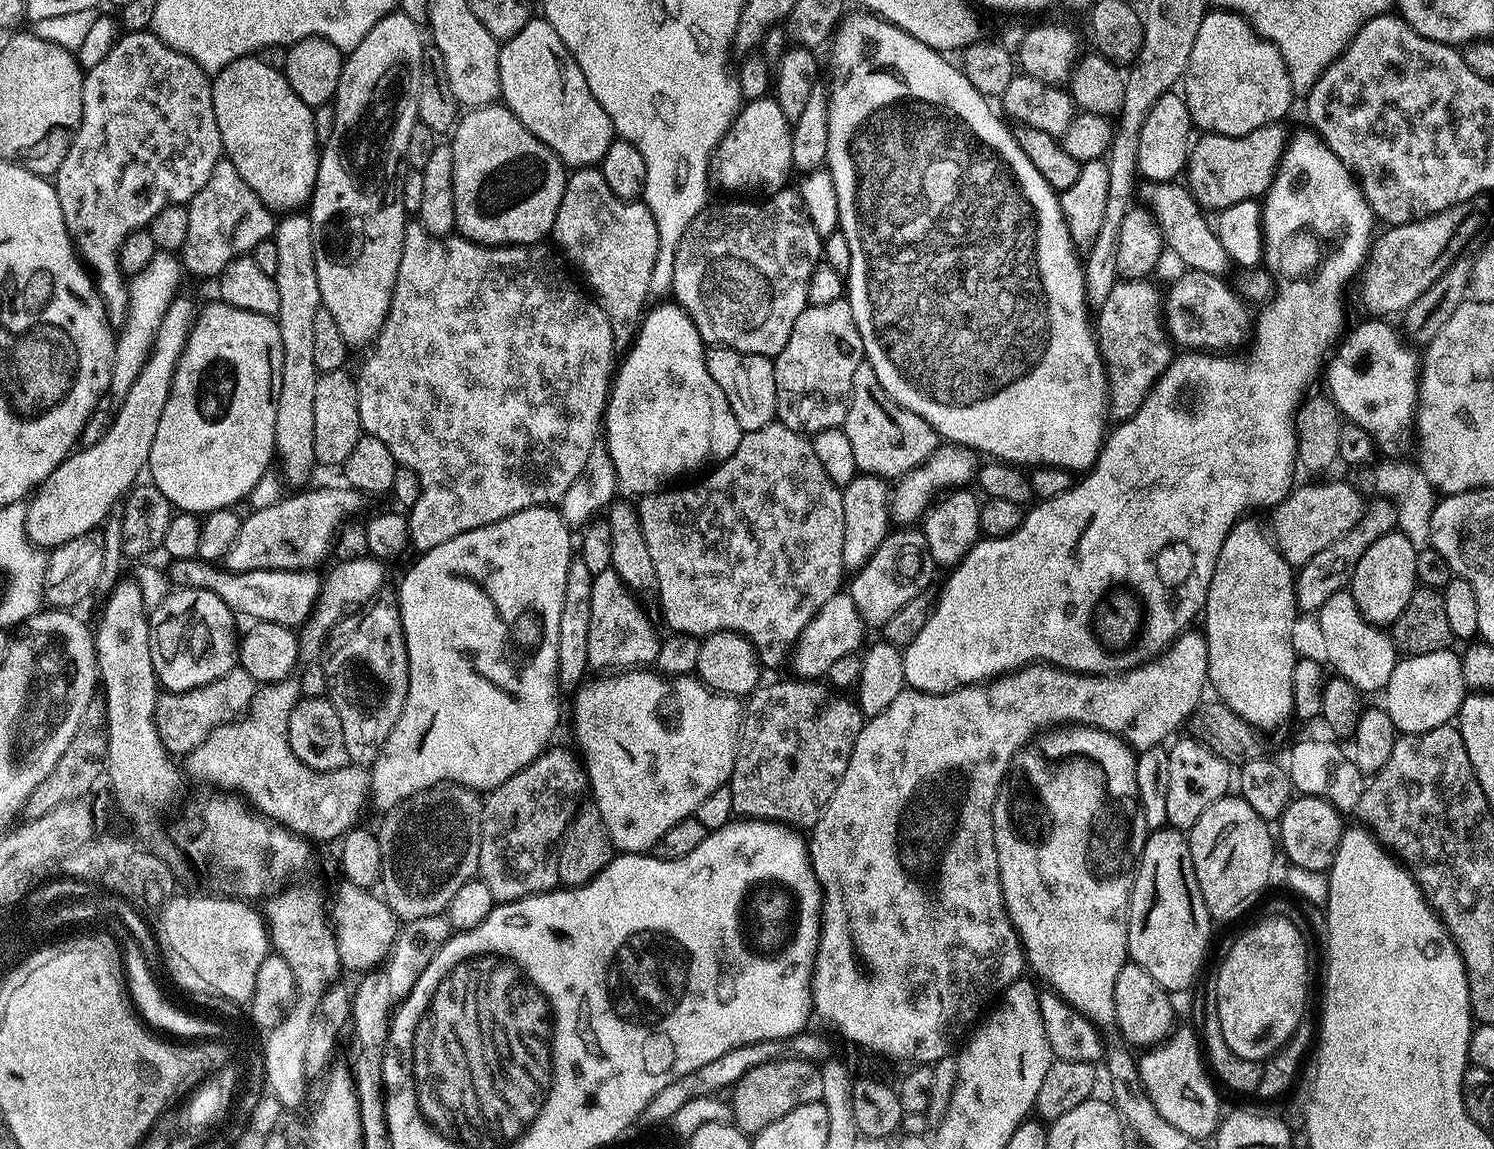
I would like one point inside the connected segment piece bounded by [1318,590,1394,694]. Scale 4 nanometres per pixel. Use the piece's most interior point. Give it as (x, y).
(1363, 652)

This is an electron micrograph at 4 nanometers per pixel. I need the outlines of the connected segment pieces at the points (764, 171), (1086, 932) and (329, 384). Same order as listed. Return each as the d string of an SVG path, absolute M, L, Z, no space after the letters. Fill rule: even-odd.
M767 96L762 99L747 101L736 119L728 128L728 133L720 139L718 146L712 152L712 160L708 164L708 179L713 185L725 188L728 192L740 192L743 188L753 188L756 192L771 194L783 189L789 182L788 175L794 172L792 166L792 151L790 142L794 138L793 125L782 114L775 97Z
M1068 726L1063 730L1052 730L1049 736L1040 736L1033 744L1023 745L1024 753L1020 761L1015 761L1010 783L998 797L998 807L992 814L992 825L996 828L994 842L998 850L998 866L1000 867L1000 885L1004 895L1004 905L1008 917L1016 927L1020 943L1024 945L1027 963L1044 980L1049 980L1051 991L1057 992L1063 1000L1067 1000L1073 1008L1088 1017L1093 1024L1103 1026L1115 1025L1116 1007L1114 1006L1114 982L1118 982L1118 970L1129 963L1128 955L1128 903L1132 897L1132 881L1136 875L1138 861L1144 842L1150 831L1140 804L1138 777L1135 774L1137 753L1125 744L1115 732L1106 732L1103 728L1091 726Z
M343 367L321 372L318 386L314 389L314 458L321 469L343 466L362 435L360 385L357 377L348 371L347 367Z

